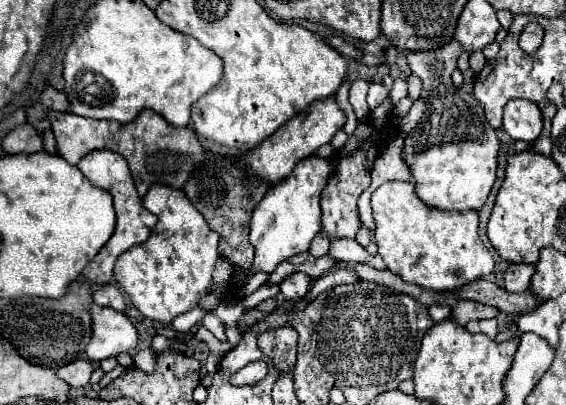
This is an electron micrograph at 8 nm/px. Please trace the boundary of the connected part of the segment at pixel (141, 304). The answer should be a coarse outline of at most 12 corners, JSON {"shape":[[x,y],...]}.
{"shape":[[155,184],[147,242],[115,264],[143,316],[169,324],[213,282],[219,234],[183,190]]}

